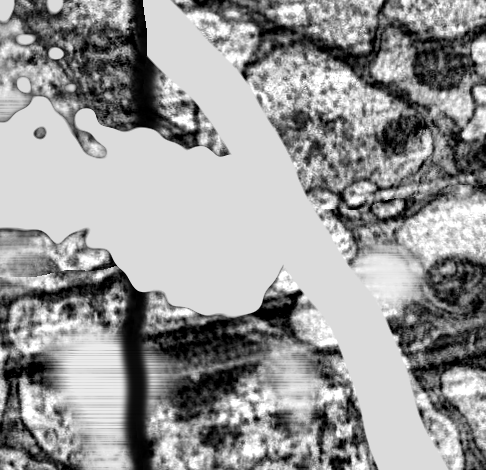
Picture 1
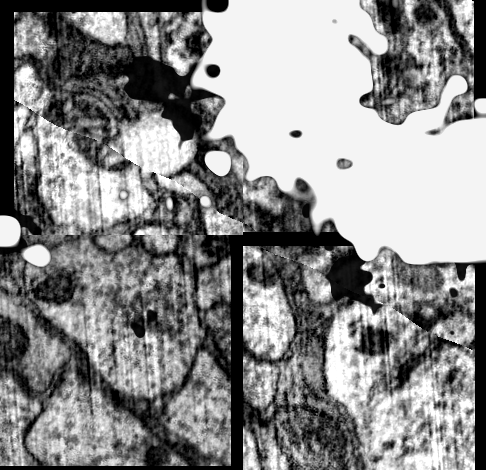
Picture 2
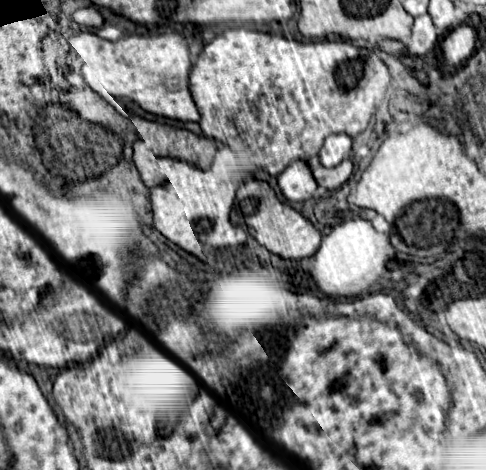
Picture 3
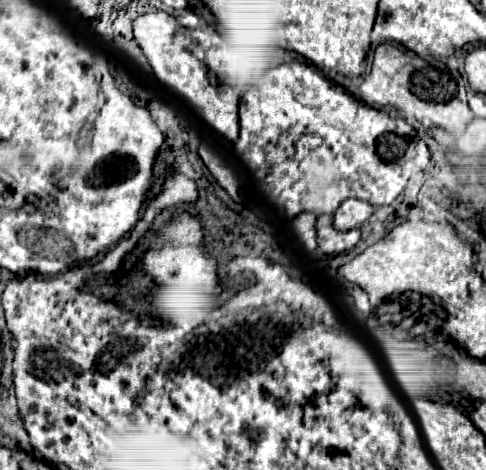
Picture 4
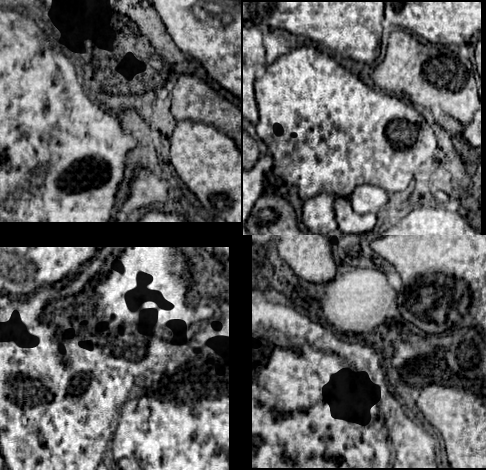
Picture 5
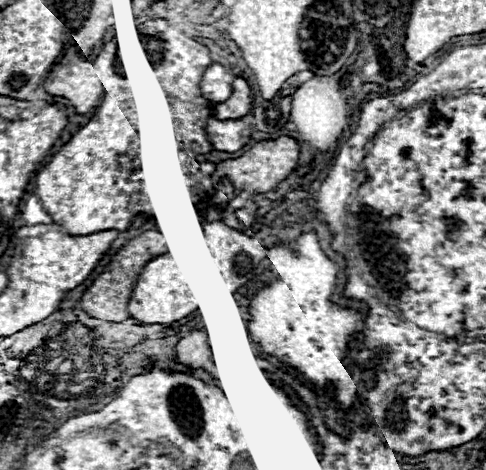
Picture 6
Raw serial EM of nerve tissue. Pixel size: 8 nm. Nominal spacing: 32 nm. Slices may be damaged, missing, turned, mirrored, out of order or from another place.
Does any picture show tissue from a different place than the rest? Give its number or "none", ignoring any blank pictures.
none

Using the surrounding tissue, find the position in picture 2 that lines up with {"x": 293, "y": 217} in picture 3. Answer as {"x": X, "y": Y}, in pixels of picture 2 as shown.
{"x": 210, "y": 227}

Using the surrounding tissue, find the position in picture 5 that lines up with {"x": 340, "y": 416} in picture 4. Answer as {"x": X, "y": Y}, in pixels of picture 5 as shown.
{"x": 335, "y": 425}

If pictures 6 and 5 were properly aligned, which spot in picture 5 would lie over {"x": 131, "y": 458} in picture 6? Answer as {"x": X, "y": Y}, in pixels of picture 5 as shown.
{"x": 32, "y": 122}

